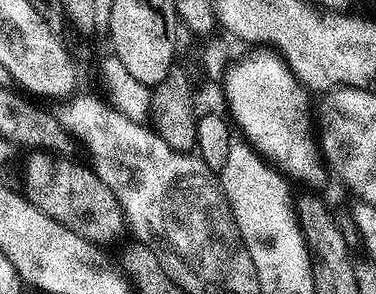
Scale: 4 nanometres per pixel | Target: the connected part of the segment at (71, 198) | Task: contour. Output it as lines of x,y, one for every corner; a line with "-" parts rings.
32,151
27,156
22,192
30,204
38,207
38,211
50,215
50,219
62,223
62,227
70,227
74,235
82,235
82,239
101,247
108,247
111,241
118,240
126,233
124,213
114,191
98,179
91,167
87,164
75,165
67,161
67,156
52,151

